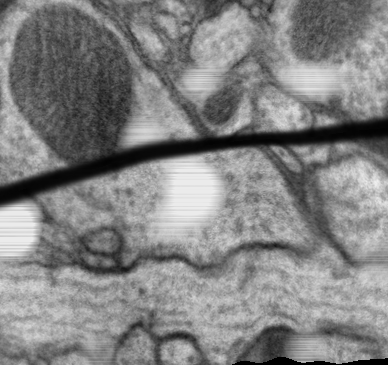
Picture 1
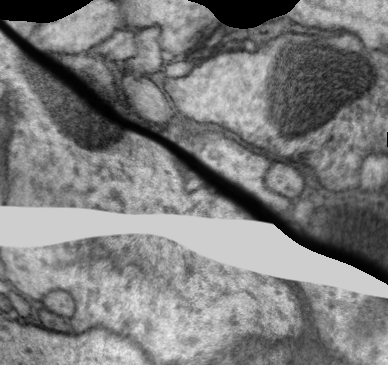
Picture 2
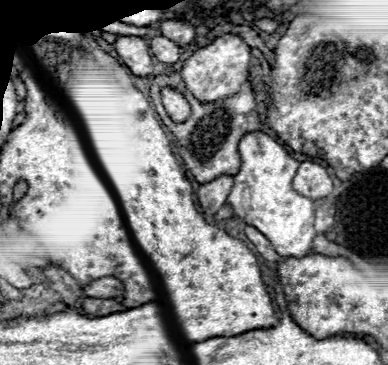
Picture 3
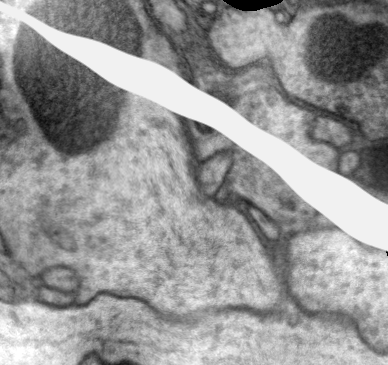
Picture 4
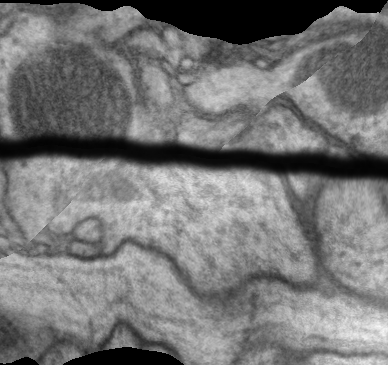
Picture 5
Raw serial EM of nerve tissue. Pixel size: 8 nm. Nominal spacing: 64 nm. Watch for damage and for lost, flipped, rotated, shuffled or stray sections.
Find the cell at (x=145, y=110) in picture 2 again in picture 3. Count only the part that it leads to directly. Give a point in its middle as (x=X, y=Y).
(x=135, y=51)

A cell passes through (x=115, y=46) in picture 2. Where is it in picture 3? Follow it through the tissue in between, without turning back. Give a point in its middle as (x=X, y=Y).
(x=166, y=50)

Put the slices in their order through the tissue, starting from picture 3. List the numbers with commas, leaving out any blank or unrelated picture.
3, 1, 4, 5, 2

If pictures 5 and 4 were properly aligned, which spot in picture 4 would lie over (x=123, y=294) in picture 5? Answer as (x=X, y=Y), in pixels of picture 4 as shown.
(x=91, y=333)

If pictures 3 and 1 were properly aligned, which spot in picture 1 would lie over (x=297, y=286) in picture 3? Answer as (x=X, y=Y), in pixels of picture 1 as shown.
(x=329, y=200)

